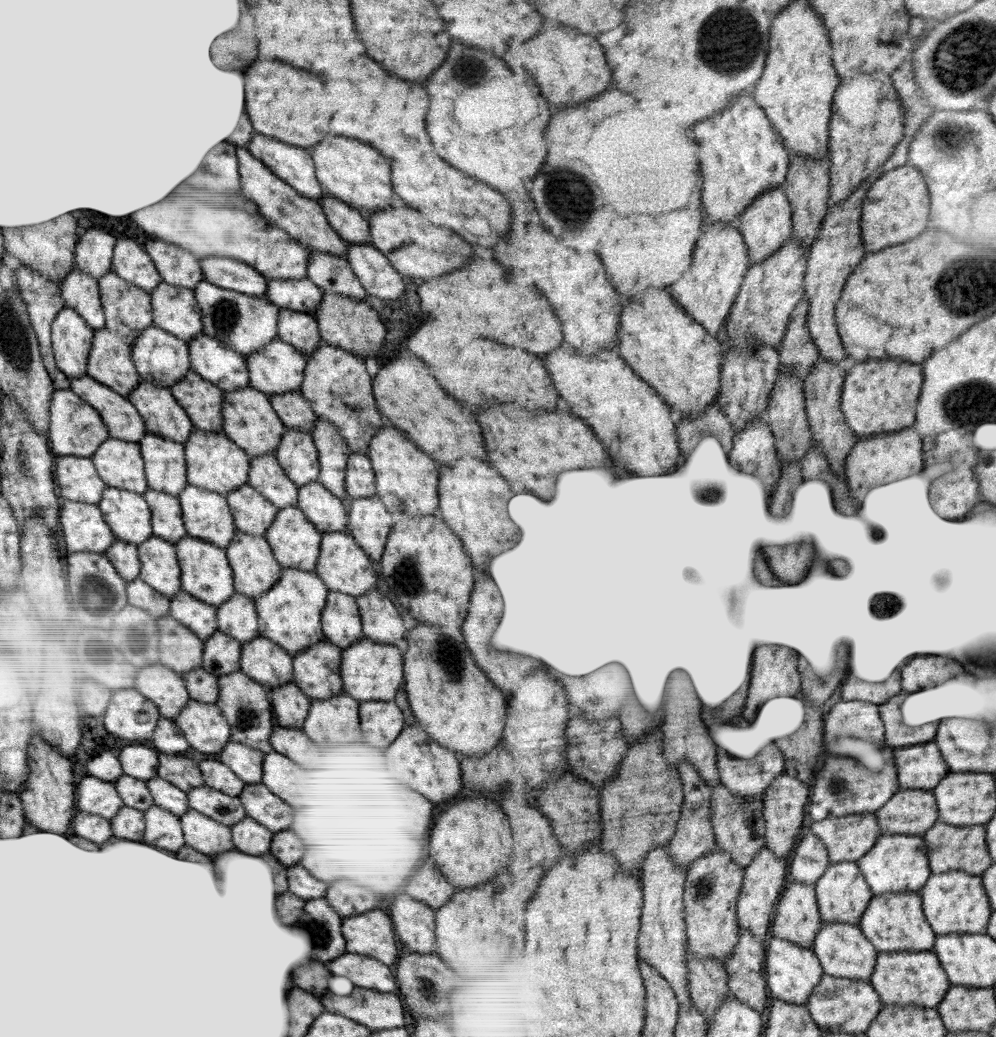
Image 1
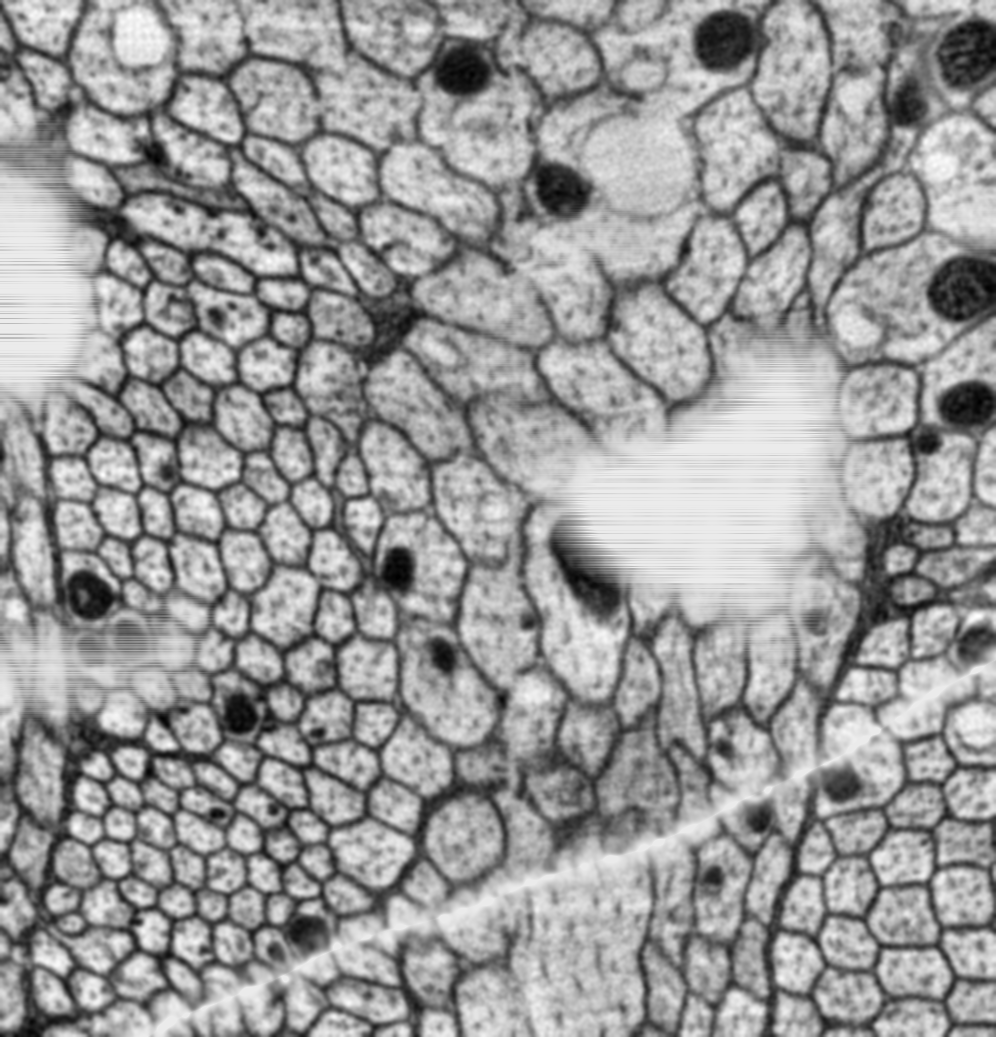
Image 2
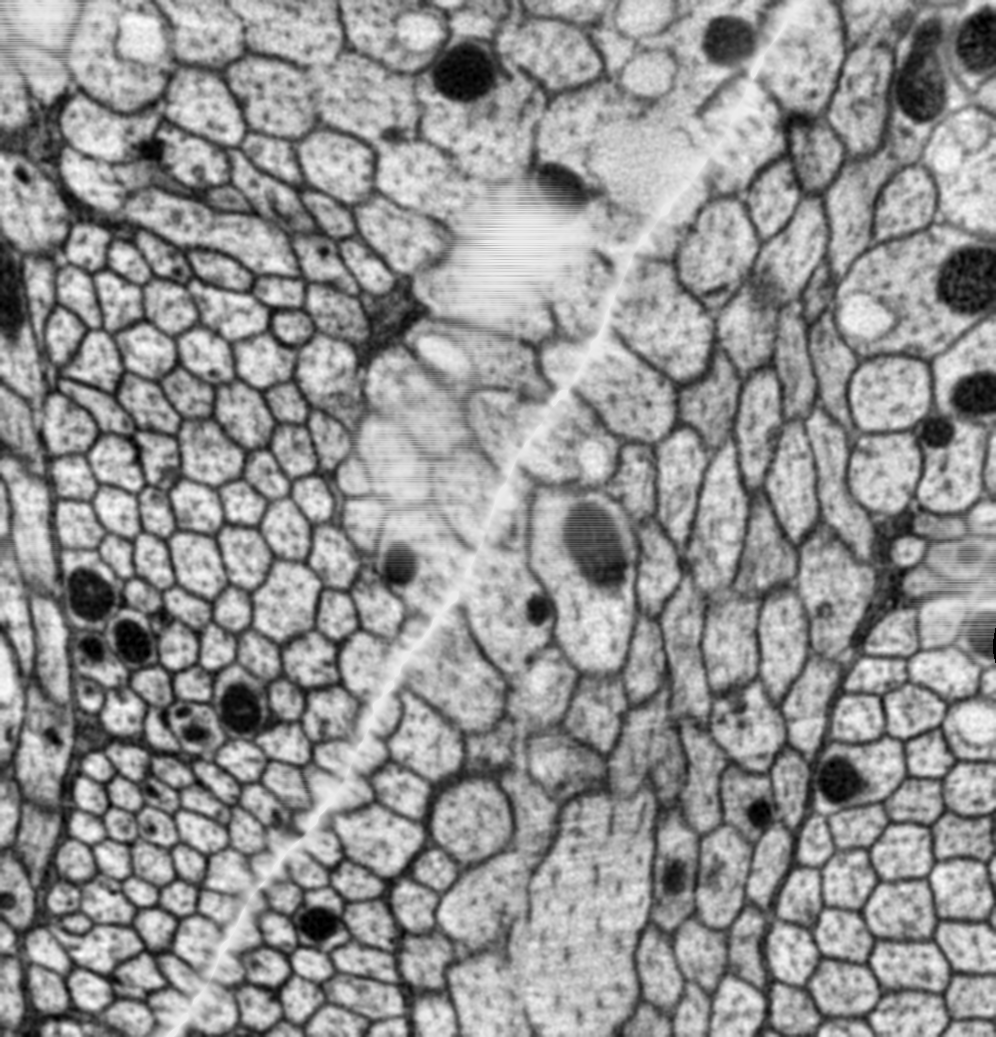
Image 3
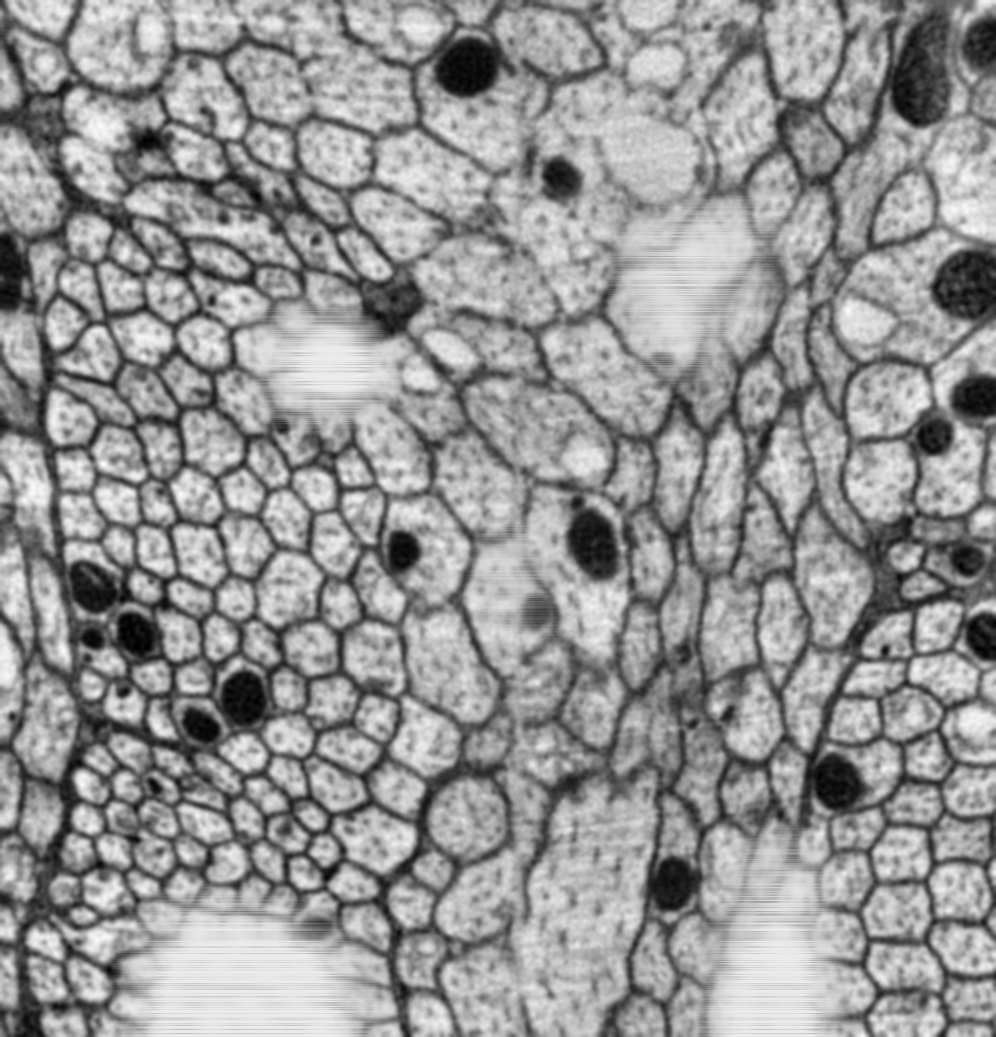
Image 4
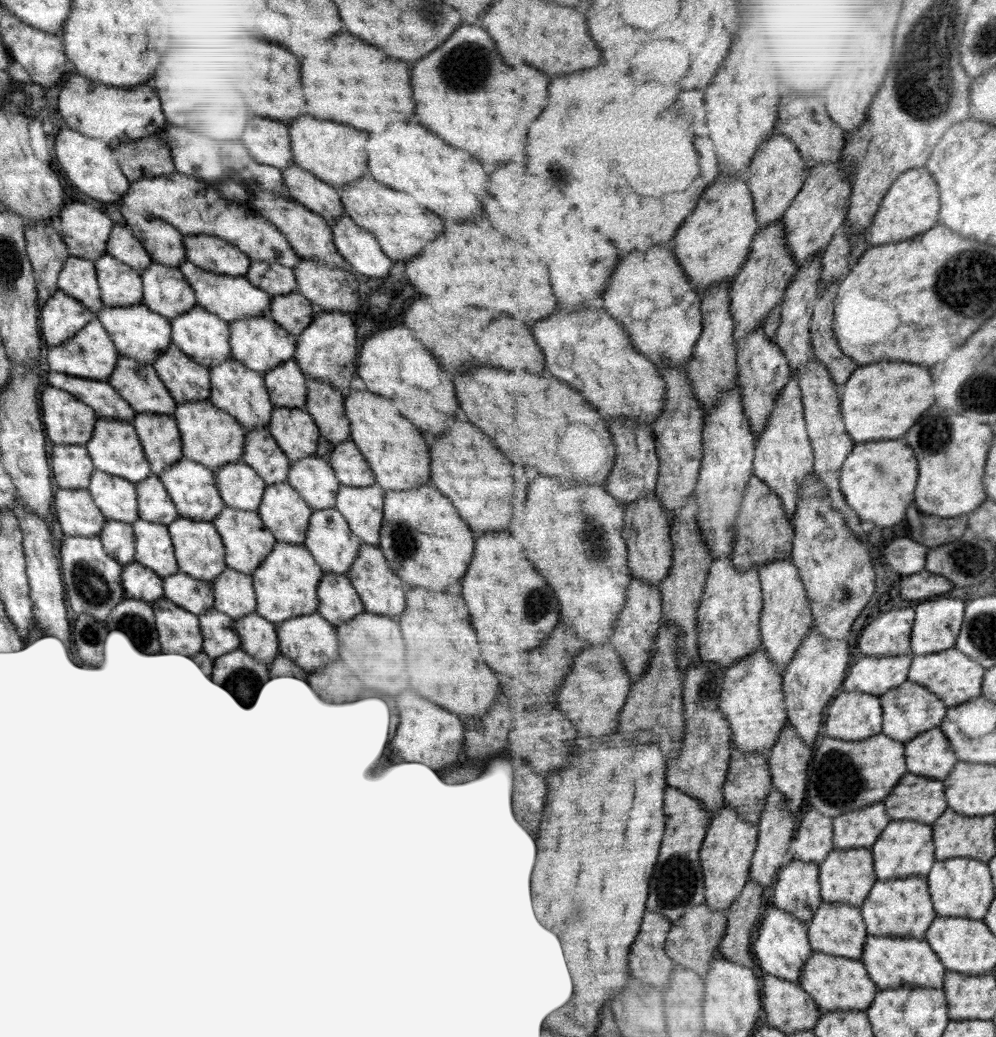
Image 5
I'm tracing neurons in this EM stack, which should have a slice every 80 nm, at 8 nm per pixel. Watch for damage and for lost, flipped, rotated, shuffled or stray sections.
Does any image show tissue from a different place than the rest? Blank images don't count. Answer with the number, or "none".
none

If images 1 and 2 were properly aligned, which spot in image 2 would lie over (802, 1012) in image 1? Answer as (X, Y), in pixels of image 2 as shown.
(808, 1009)

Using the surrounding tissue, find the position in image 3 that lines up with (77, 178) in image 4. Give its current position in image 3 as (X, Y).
(74, 183)

